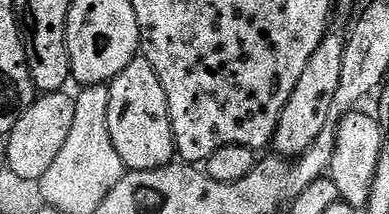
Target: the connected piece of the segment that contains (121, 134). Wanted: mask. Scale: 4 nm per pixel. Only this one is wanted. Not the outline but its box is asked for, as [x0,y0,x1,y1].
[108,56,176,171]

